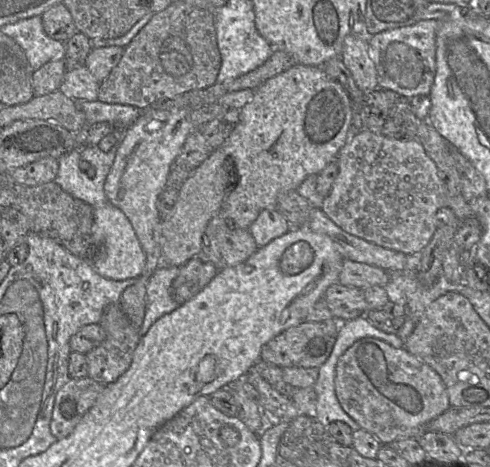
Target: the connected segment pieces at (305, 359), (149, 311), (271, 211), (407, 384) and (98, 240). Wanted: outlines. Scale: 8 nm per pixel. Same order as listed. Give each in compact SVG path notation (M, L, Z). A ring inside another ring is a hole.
M336 319L322 322L303 322L290 327L268 341L261 349L260 359L280 368L319 368L329 357L338 336Z
M160 266L150 277L146 287L145 315L139 328L140 337L144 336L160 317L179 306L171 295L171 286L179 271L178 266Z
M275 208L264 209L248 228L258 247L286 234L292 226Z
M363 338L338 359L335 393L343 410L381 444L418 438L426 425L449 407L440 375L404 347L394 348L376 338Z
M111 203L94 208L92 236L97 250L90 261L99 275L112 280L125 280L142 274L146 266L146 254L130 220L122 210Z

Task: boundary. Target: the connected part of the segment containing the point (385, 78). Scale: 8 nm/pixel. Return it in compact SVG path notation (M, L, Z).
M422 19L413 25L384 30L369 38L378 88L395 91L407 98L429 95L436 72L437 26L438 20Z

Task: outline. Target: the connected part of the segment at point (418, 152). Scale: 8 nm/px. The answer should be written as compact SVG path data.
M363 129L350 135L336 156L338 175L321 210L338 227L350 235L386 249L417 256L432 239L435 231L435 215L441 208L451 209L462 222L474 216L469 203L462 195L449 195L438 174L435 163L417 140L396 140Z

